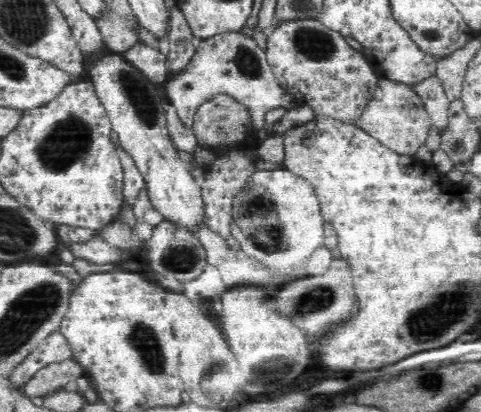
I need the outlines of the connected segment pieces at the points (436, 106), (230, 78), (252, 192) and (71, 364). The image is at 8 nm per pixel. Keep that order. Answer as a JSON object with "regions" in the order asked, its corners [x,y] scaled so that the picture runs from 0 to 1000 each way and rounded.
{"regions":[[[[886,192],[877,201],[857,204],[857,214],[877,235],[902,316],[919,320],[931,306],[931,257],[938,248],[929,240],[915,192]]],[[[501,75],[470,78],[410,100],[407,114],[407,133],[391,160],[343,199],[343,228],[349,231],[351,252],[362,257],[383,306],[397,311],[407,269],[432,243],[445,240],[447,231],[476,231],[476,238],[505,252],[520,272],[528,316],[555,308],[549,294],[553,272],[582,257],[593,265],[613,260],[609,233],[595,228],[582,209],[555,150],[551,126],[520,85]]],[[[541,413],[524,425],[520,451],[495,476],[480,522],[486,527],[480,570],[499,587],[503,607],[532,631],[549,631],[545,641],[586,670],[628,670],[638,626],[674,592],[674,529],[657,466],[636,437],[603,422],[599,413]]],[[[129,874],[100,883],[96,893],[75,903],[75,913],[50,937],[54,961],[96,961],[129,937],[137,937],[150,922],[162,922],[175,913],[175,893],[166,893],[154,874]]]]}

